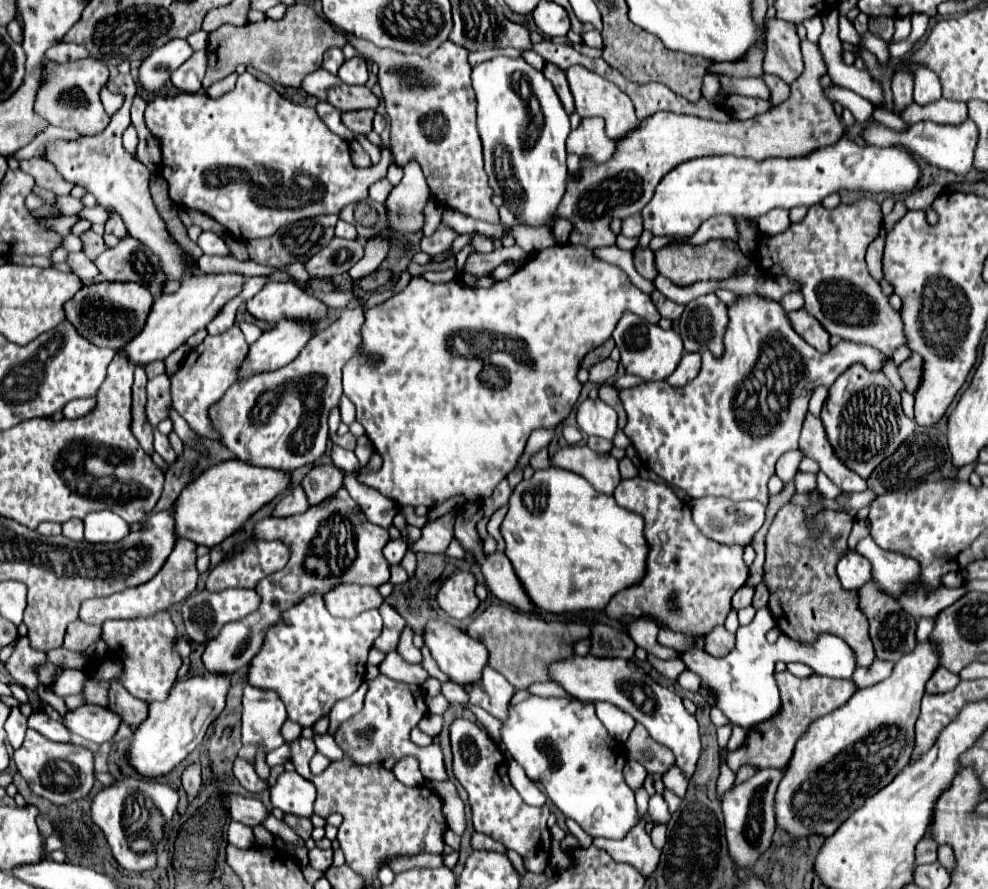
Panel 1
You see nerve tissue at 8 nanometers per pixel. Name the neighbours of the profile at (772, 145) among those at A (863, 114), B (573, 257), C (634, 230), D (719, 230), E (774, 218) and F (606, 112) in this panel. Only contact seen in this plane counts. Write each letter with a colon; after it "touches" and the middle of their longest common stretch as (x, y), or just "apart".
A: touches (827, 95)
B: touches (579, 244)
C: touches (631, 215)
D: apart
E: apart
F: touches (629, 131)

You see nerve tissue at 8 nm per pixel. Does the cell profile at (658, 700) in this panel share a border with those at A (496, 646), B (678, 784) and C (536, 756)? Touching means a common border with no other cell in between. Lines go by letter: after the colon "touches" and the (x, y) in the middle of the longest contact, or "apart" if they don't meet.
A: touches (553, 661)
B: touches (681, 771)
C: touches (581, 699)

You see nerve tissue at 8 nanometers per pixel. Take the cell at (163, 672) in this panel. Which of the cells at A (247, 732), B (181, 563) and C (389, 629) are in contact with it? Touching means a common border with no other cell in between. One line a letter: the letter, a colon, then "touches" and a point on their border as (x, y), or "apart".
A: apart
B: touches (133, 617)
C: apart

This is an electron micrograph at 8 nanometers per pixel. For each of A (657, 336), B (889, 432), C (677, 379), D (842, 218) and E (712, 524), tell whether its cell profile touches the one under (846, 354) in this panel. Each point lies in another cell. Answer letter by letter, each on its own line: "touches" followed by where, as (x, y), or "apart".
A: touches (655, 380)
B: touches (853, 365)
C: touches (689, 381)
D: touches (866, 345)
E: touches (731, 498)

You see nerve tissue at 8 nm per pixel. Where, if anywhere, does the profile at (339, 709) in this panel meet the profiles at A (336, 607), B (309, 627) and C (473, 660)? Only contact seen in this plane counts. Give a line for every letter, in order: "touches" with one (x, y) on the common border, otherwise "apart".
A: apart
B: touches (345, 697)
C: apart

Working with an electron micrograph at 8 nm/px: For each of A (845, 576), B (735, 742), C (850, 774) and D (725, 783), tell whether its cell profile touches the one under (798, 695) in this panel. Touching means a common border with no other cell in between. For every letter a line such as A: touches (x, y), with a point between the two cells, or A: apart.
A: apart
B: touches (741, 745)
C: touches (814, 721)
D: touches (728, 765)

